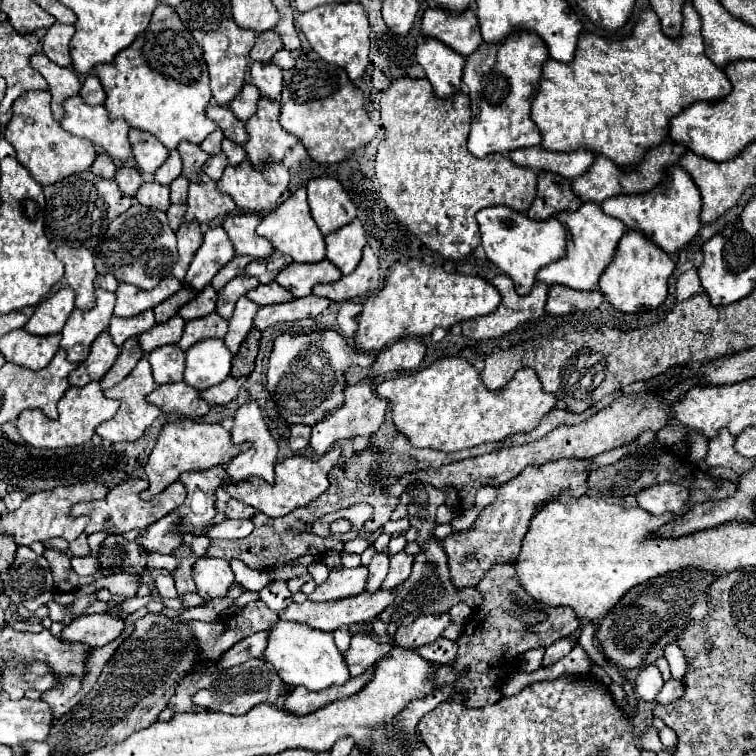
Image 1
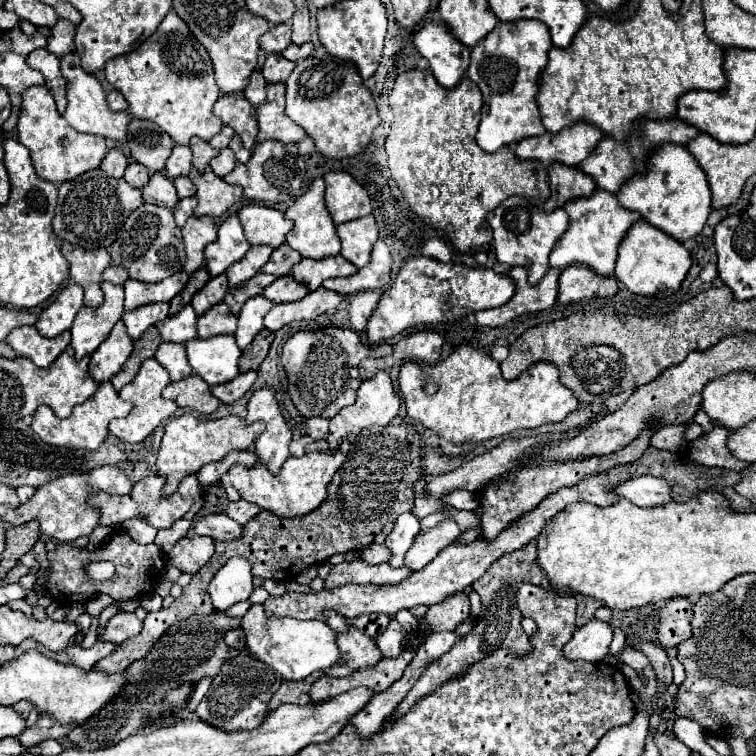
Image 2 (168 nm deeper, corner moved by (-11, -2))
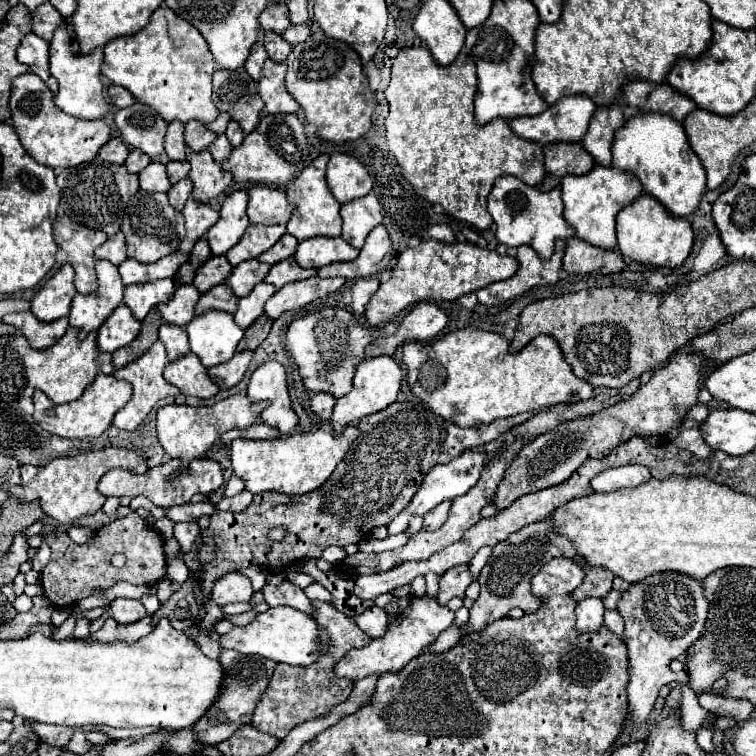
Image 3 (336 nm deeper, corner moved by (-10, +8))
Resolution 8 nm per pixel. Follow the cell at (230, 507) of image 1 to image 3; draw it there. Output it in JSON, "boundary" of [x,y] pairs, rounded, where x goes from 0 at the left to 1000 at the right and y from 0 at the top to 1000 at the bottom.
{"boundary":[[[320,648],[317,653],[307,656],[307,659],[294,659],[291,664],[286,664],[286,675],[302,675],[302,677],[320,677],[328,672],[328,667],[333,664],[333,653],[328,648]]]}

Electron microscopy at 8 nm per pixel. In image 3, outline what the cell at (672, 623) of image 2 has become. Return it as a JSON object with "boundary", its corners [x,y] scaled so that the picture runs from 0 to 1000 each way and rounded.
{"boundary":[[[897,757],[860,759],[849,770],[833,772],[817,794],[817,812],[825,820],[825,849],[831,854],[831,926],[833,944],[825,955],[825,968],[844,963],[860,944],[865,926],[878,905],[892,902],[886,876],[902,865],[926,844],[937,815],[939,796],[931,788],[929,770]]]}

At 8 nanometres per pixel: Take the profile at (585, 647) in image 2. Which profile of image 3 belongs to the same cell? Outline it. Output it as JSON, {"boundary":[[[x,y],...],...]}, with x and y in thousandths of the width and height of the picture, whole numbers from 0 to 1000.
{"boundary":[[[775,791],[762,799],[762,831],[767,836],[788,836],[796,831],[796,815],[799,815],[799,799],[794,791]]]}

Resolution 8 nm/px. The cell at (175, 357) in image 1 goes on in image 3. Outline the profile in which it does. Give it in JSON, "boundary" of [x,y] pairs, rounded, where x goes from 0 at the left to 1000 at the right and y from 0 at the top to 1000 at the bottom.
{"boundary":[[[214,429],[212,431],[212,450],[220,458],[222,476],[241,474],[241,471],[246,471],[251,466],[251,460],[249,460],[249,442],[246,442],[246,434],[241,434],[241,431]]]}

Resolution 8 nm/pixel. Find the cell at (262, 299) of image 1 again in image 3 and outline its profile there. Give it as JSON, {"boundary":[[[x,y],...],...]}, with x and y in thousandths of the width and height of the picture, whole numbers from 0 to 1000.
{"boundary":[[[384,339],[384,341],[378,341],[378,344],[373,344],[373,347],[368,347],[357,354],[357,360],[352,365],[352,373],[360,376],[362,381],[373,381],[381,373],[402,370],[402,368],[410,368],[410,365],[418,365],[418,362],[421,362],[421,357],[415,357],[415,354],[405,357],[405,354],[394,352],[389,339]]]}

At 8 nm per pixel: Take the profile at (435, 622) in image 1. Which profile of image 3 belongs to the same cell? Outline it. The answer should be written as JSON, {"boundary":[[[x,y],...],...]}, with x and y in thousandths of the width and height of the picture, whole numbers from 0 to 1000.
{"boundary":[[[601,749],[601,754],[593,754],[582,762],[582,780],[579,780],[579,796],[587,802],[598,791],[614,791],[616,775],[624,770],[622,749]]]}

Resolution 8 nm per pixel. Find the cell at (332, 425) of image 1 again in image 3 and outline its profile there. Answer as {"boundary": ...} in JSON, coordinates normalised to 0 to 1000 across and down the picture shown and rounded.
{"boundary":[[[516,471],[481,474],[471,487],[468,513],[458,524],[447,526],[447,532],[442,537],[442,548],[439,548],[442,571],[450,574],[460,561],[471,561],[476,553],[513,540],[519,532],[524,532],[524,524],[529,519],[529,508],[532,508],[532,489],[521,479],[521,474],[516,474]]]}

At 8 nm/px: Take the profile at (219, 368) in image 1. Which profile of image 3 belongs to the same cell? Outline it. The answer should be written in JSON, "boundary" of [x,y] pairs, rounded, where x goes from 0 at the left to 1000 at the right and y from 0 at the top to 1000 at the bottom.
{"boundary":[[[275,410],[272,415],[257,418],[246,439],[251,463],[272,487],[304,476],[312,466],[312,455],[323,444],[323,437],[312,431],[307,415],[294,415],[291,410]]]}

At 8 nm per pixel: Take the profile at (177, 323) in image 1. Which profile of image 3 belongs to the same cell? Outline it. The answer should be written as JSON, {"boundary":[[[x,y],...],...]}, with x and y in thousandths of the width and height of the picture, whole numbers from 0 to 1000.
{"boundary":[[[257,376],[238,378],[222,399],[209,405],[209,410],[214,413],[217,426],[233,429],[233,431],[246,431],[257,418],[257,405],[259,405],[262,394],[265,394],[265,389]]]}

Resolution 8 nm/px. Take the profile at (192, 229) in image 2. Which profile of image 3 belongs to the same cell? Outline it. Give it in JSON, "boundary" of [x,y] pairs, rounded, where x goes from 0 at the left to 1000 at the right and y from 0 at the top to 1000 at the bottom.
{"boundary":[[[251,262],[243,270],[241,283],[246,288],[246,315],[238,320],[238,331],[243,336],[251,336],[254,325],[275,307],[278,299],[283,299],[288,294],[288,280],[280,278],[275,270],[267,270],[267,267]]]}

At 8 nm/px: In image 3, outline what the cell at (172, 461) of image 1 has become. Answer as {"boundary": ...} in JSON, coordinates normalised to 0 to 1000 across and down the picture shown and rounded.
{"boundary":[[[302,524],[280,537],[265,537],[265,540],[257,540],[257,537],[235,537],[235,534],[222,534],[222,537],[214,537],[209,542],[209,558],[206,558],[206,566],[209,566],[209,579],[212,579],[212,587],[217,590],[217,598],[225,603],[225,606],[238,606],[238,619],[233,627],[238,627],[254,608],[259,606],[267,606],[278,590],[302,569],[307,566],[328,566],[333,563],[336,558],[344,556],[344,545],[354,537],[357,532],[331,532],[328,524]]]}

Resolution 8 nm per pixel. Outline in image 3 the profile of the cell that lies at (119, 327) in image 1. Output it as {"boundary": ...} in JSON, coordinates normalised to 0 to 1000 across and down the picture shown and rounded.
{"boundary":[[[217,368],[209,373],[193,373],[193,376],[177,376],[167,378],[164,384],[164,402],[175,410],[177,421],[190,423],[190,418],[209,405],[212,399],[220,399],[230,389],[230,370]]]}

